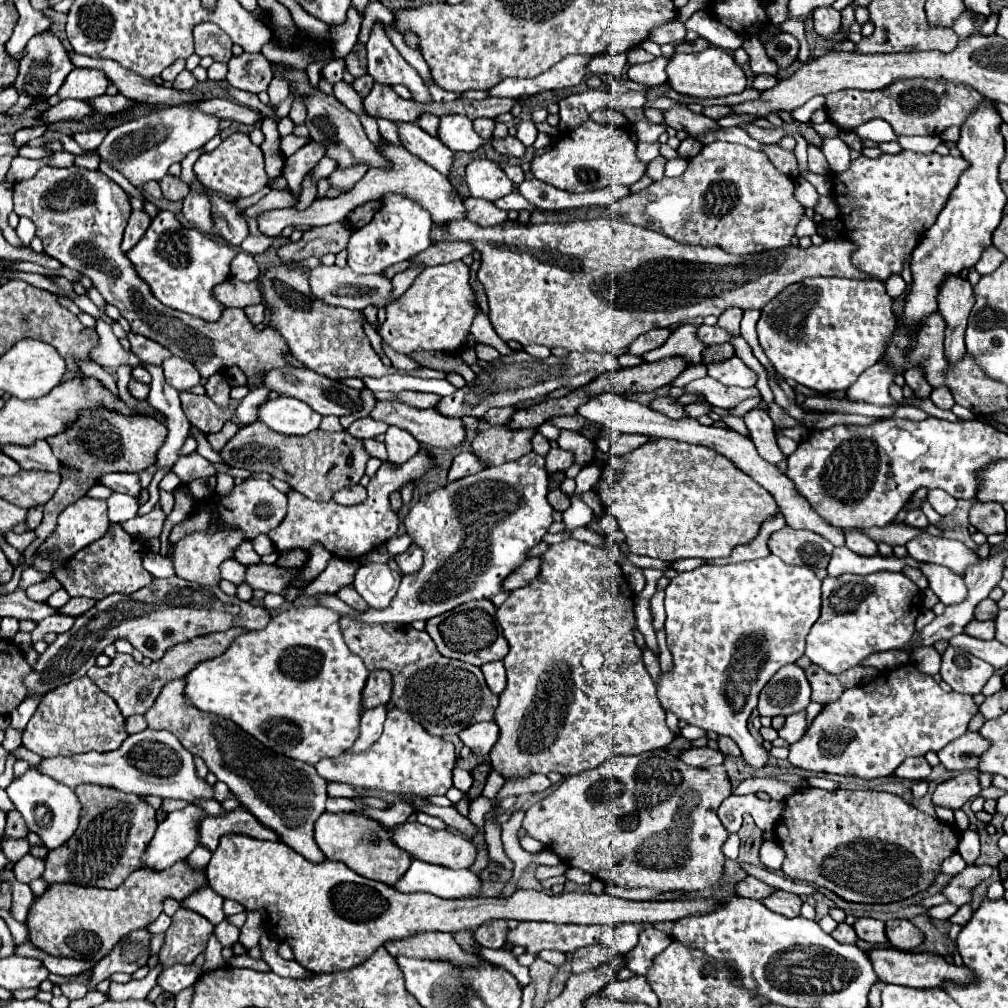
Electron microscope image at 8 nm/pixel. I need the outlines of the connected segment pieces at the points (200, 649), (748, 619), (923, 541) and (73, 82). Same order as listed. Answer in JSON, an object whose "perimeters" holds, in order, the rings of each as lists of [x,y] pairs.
{"perimeters":[[[[224,631],[224,633],[216,633],[216,635],[208,635],[208,637],[200,637],[200,639],[192,639],[188,643],[180,643],[176,647],[172,647],[172,651],[168,651],[168,655],[164,655],[164,659],[160,661],[154,661],[150,665],[142,665],[142,663],[136,663],[132,659],[132,655],[124,655],[124,653],[118,653],[112,663],[108,667],[92,667],[88,671],[88,677],[98,685],[98,689],[102,689],[104,693],[108,693],[120,707],[122,715],[124,717],[130,717],[130,715],[138,715],[138,713],[146,713],[152,703],[156,701],[160,689],[172,681],[172,679],[180,679],[180,677],[186,677],[196,665],[200,665],[202,661],[208,661],[208,659],[214,659],[218,655],[222,655],[226,651],[226,647],[232,643],[232,639],[238,635],[238,633],[244,633],[244,631]]],[[[776,555],[764,559],[712,567],[702,565],[678,573],[666,587],[666,643],[674,659],[672,673],[662,673],[658,681],[658,699],[664,711],[674,711],[678,719],[718,735],[728,735],[742,751],[742,759],[760,769],[770,753],[756,743],[748,731],[748,717],[756,709],[758,693],[768,679],[784,665],[796,663],[804,655],[804,639],[820,617],[822,581],[808,567],[788,565]]],[[[922,533],[920,537],[906,543],[908,553],[922,563],[938,563],[950,567],[956,573],[966,573],[968,563],[976,563],[978,555],[970,551],[960,541],[950,541],[944,537],[932,537]]],[[[72,69],[66,83],[60,87],[54,99],[50,99],[50,105],[56,105],[56,101],[62,99],[94,99],[106,93],[108,79],[98,69]]]]}

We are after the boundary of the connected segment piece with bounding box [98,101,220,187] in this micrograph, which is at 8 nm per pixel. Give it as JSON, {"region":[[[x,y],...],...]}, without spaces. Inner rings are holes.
{"region":[[[192,101],[154,111],[110,129],[98,151],[100,157],[110,161],[114,169],[118,169],[132,185],[142,187],[146,181],[162,179],[172,163],[180,163],[190,151],[206,145],[212,137],[218,135],[218,131],[220,119],[198,111],[196,101]]]}

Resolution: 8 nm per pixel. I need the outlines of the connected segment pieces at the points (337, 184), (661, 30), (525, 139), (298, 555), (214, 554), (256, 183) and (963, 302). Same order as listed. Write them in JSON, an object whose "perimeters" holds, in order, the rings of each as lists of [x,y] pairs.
{"perimeters":[[[[358,163],[358,165],[350,165],[345,170],[336,169],[329,176],[329,183],[331,187],[339,188],[344,192],[350,190],[366,175],[370,167],[364,165],[364,163]]],[[[674,21],[674,23],[664,23],[664,27],[656,27],[656,31],[652,31],[650,39],[656,41],[658,45],[664,45],[664,43],[682,43],[684,41],[684,35],[686,35],[686,27],[682,21]]],[[[530,119],[520,121],[520,125],[518,125],[518,135],[516,135],[516,137],[518,137],[526,147],[530,147],[530,145],[534,143],[536,135],[538,135],[538,131],[536,131],[536,127],[534,127],[534,123],[532,123]]],[[[288,551],[288,555],[280,555],[278,565],[282,567],[302,567],[306,561],[304,551]]],[[[246,479],[240,485],[234,485],[234,489],[228,495],[212,495],[208,501],[198,501],[192,491],[184,485],[186,495],[194,499],[194,509],[202,509],[202,505],[212,507],[212,519],[208,529],[194,531],[182,537],[174,543],[174,555],[172,565],[174,573],[186,581],[194,581],[198,585],[218,585],[220,583],[220,565],[226,559],[234,557],[234,551],[240,547],[242,541],[252,541],[260,533],[270,533],[276,529],[282,519],[286,517],[288,499],[284,493],[274,489],[270,481],[264,479]]],[[[234,133],[226,137],[212,153],[200,155],[200,159],[194,165],[194,173],[206,187],[232,197],[250,197],[268,185],[262,151],[244,133]]],[[[948,275],[944,283],[938,289],[938,311],[946,319],[946,357],[954,363],[964,355],[964,333],[968,327],[968,315],[974,305],[974,293],[972,285],[962,279],[960,275]]]]}

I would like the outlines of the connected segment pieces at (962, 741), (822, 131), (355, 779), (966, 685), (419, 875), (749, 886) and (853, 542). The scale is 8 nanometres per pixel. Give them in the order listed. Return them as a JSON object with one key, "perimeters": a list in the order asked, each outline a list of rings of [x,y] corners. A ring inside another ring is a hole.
{"perimeters":[[[[966,731],[962,737],[948,743],[940,753],[940,763],[946,769],[978,769],[978,759],[990,749],[990,741],[978,733]]],[[[829,120],[822,124],[814,124],[813,128],[822,138],[834,138],[839,133],[839,128]]],[[[390,709],[380,739],[364,753],[346,753],[336,759],[320,759],[316,771],[326,781],[350,783],[356,787],[380,789],[388,793],[414,793],[422,797],[444,795],[452,787],[452,767],[456,761],[454,745],[430,735],[412,715]]],[[[946,647],[942,653],[942,679],[958,693],[976,695],[982,691],[986,681],[992,677],[994,667],[982,659],[970,655],[970,651],[960,647]]],[[[414,859],[408,871],[392,885],[402,893],[432,893],[442,899],[466,899],[476,897],[480,889],[480,877],[468,869],[448,869],[436,867]]],[[[746,877],[744,881],[740,881],[738,885],[738,895],[740,897],[748,897],[748,899],[758,899],[762,901],[764,895],[772,895],[772,891],[776,891],[776,887],[770,887],[764,881],[758,881],[756,877]]],[[[848,531],[846,533],[846,547],[860,553],[860,555],[874,555],[878,549],[876,549],[876,543],[862,531]]]]}

